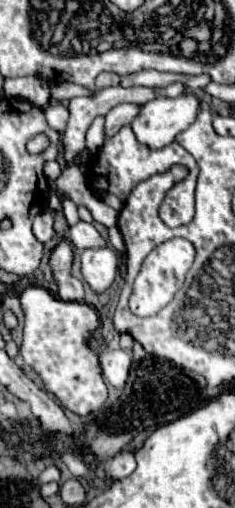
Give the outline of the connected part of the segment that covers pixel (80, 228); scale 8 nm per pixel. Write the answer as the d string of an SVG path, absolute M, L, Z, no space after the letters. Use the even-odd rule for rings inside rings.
M79 220L79 222L73 224L73 226L69 226L69 238L71 238L71 242L73 242L79 250L105 246L105 240L99 236L99 232L93 228L93 224L83 222L83 220Z

